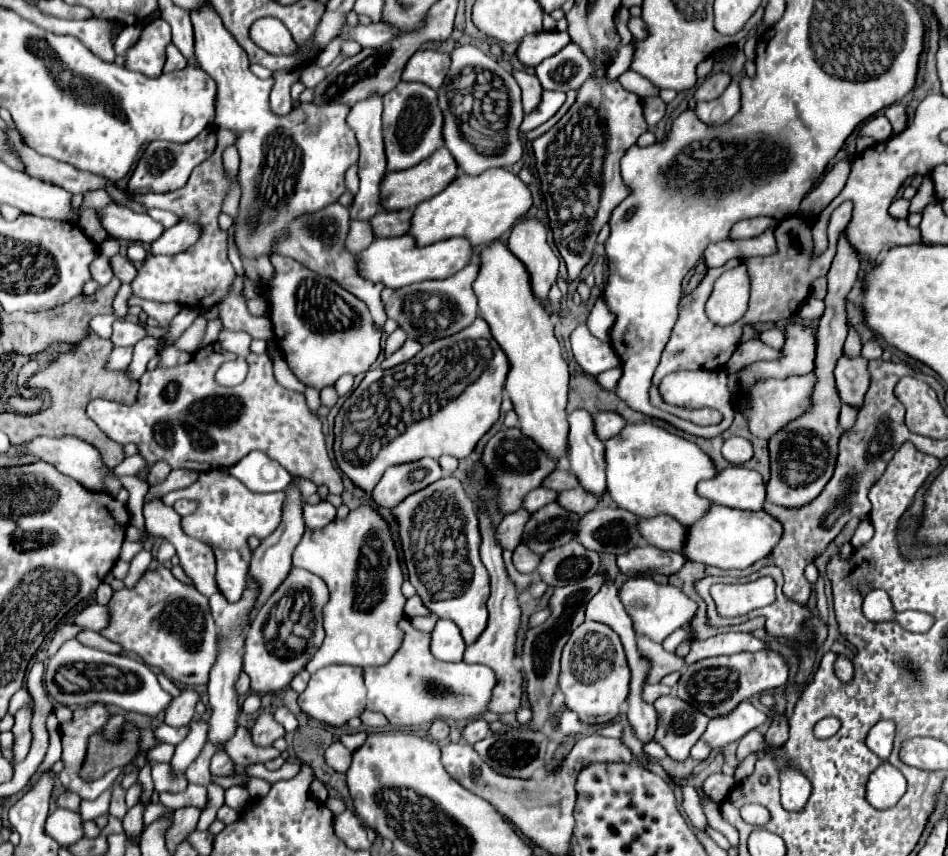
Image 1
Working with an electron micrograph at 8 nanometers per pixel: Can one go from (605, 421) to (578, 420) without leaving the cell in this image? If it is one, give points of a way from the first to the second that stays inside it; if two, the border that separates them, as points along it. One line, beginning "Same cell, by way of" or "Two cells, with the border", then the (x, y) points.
Two cells, with the border (593, 415), (593, 423), (595, 426), (596, 436), (600, 440), (604, 441)

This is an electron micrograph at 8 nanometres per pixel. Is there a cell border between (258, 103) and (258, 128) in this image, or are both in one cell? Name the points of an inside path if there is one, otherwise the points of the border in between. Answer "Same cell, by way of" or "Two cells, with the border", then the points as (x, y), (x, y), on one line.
Same cell, by way of (262, 117)

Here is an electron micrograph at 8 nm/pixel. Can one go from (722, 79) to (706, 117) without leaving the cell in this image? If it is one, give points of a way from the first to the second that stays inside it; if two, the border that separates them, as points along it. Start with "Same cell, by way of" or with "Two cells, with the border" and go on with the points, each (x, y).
Two cells, with the border (694, 111), (697, 103), (707, 102), (719, 98), (723, 94), (723, 91), (730, 85), (732, 79)

